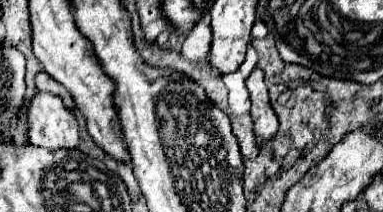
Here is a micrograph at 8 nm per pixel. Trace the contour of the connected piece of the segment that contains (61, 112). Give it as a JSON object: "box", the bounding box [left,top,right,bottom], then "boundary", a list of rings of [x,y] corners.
{"box":[26,91,78,149],"boundary":[[[36,91],[30,107],[26,107],[26,123],[28,139],[32,145],[40,145],[46,149],[78,147],[76,117],[60,97],[48,91]]]}

